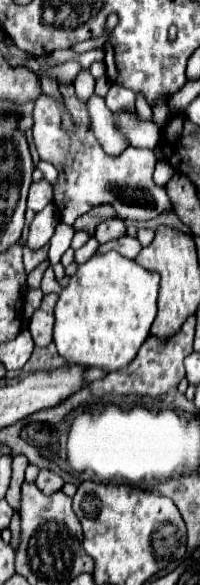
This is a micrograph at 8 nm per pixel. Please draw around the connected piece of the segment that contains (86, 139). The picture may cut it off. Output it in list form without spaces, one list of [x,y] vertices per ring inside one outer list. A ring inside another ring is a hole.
[[[60,87],[62,103],[72,117],[72,131],[66,131],[62,125],[62,111],[58,101],[52,96],[43,94],[38,99],[42,111],[34,111],[34,143],[42,161],[52,163],[60,175],[54,185],[54,205],[60,211],[60,219],[66,225],[88,213],[96,205],[112,205],[122,219],[150,221],[164,211],[172,211],[172,201],[166,195],[164,187],[158,187],[152,181],[156,157],[152,149],[128,147],[120,157],[110,157],[102,151],[100,143],[90,131],[90,117],[86,103],[78,101],[74,87]]]

